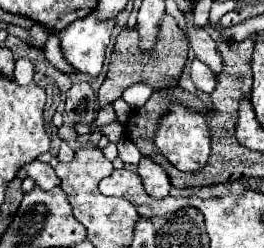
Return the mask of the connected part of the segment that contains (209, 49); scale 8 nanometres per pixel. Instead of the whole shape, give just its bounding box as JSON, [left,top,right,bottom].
[184,16,222,74]

